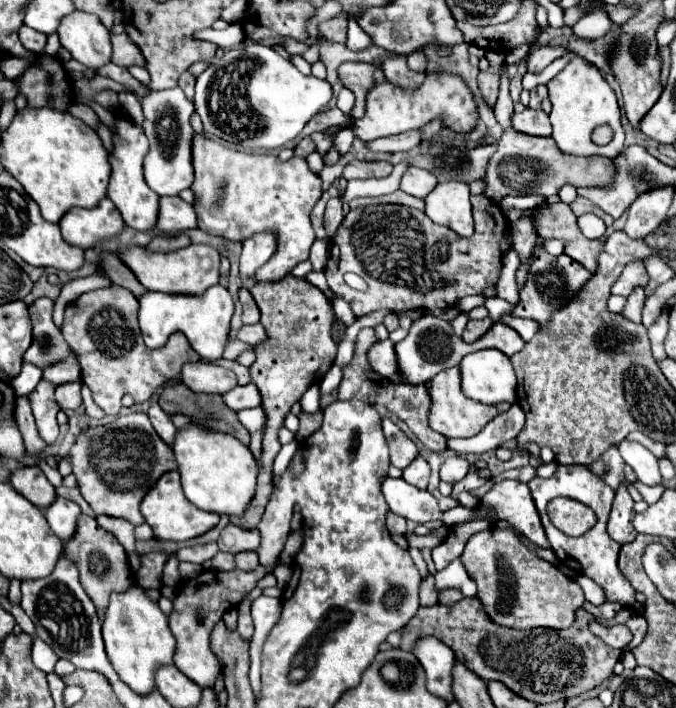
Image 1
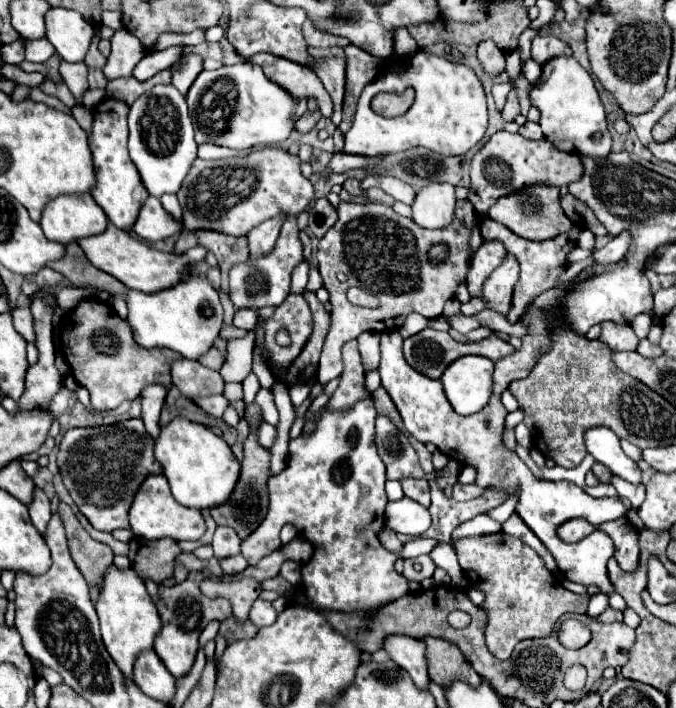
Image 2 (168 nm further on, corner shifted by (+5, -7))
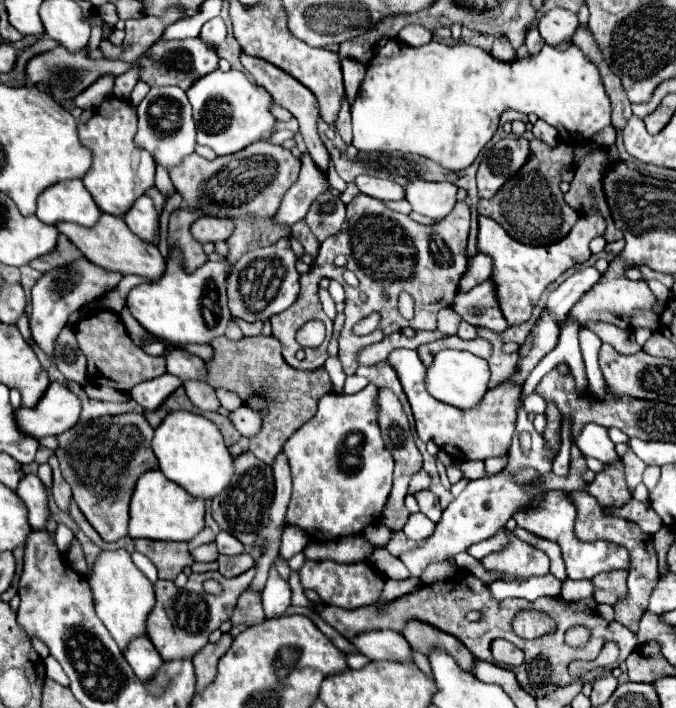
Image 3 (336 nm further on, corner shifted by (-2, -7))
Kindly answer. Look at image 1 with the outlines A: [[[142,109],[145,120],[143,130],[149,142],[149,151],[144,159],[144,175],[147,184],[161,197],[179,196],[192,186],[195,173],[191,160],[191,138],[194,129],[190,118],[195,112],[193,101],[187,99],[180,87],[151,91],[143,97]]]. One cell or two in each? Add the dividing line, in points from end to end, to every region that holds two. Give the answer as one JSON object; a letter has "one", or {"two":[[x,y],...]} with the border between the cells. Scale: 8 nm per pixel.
{"A":"one"}

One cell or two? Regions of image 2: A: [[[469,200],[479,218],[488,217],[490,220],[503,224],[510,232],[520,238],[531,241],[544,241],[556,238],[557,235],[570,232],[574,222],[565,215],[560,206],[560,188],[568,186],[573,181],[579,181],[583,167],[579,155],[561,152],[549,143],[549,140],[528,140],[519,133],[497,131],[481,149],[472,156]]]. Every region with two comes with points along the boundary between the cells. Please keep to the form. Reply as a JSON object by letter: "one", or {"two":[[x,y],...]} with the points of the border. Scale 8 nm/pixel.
{"A":{"two":[[558,187],[544,183],[523,185],[516,190],[501,195],[486,210],[486,216]]}}

